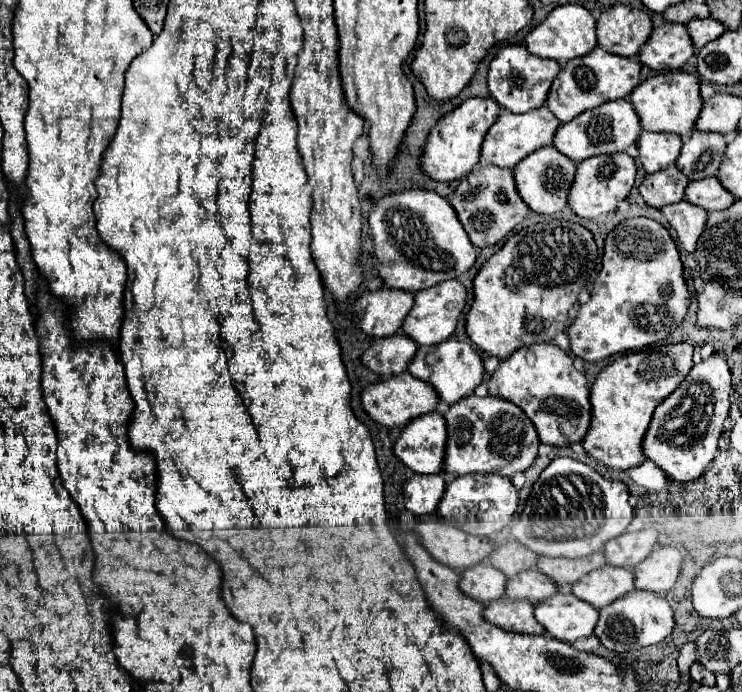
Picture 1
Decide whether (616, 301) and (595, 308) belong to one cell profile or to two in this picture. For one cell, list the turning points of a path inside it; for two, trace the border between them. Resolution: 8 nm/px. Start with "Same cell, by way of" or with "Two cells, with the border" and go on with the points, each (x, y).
Same cell, by way of (605, 302)

